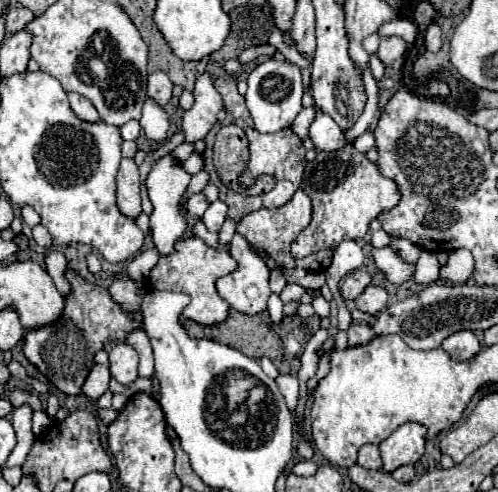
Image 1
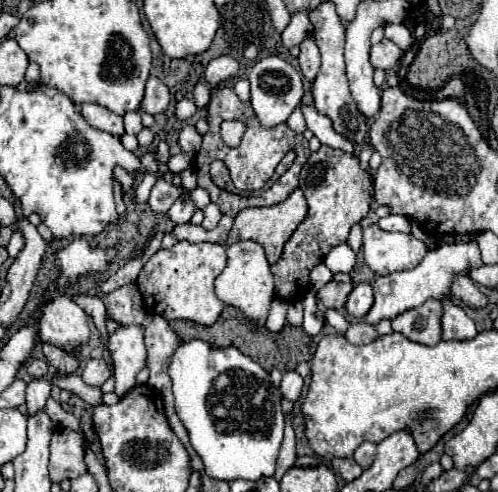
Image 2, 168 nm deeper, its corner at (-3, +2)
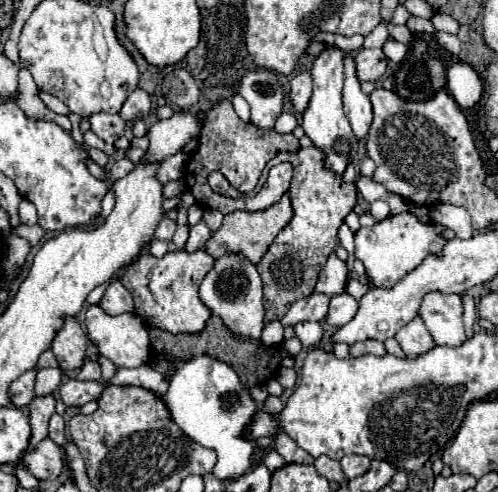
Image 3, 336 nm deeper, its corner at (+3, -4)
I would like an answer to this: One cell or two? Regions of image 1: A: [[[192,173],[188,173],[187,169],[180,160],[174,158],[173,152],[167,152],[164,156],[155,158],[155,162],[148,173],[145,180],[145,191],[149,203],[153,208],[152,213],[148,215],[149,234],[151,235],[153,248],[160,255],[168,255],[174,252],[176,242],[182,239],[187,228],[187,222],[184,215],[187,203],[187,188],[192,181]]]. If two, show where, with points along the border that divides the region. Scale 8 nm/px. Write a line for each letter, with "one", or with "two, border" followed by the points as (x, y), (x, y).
A: one

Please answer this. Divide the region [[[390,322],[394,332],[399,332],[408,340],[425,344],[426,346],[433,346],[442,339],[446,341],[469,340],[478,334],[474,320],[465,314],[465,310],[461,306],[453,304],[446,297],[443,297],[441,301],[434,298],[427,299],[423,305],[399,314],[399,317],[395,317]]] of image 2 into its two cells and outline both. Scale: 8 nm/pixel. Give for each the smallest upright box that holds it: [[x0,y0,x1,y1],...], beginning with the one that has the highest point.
[[440,297,478,340],[390,298,442,346]]

